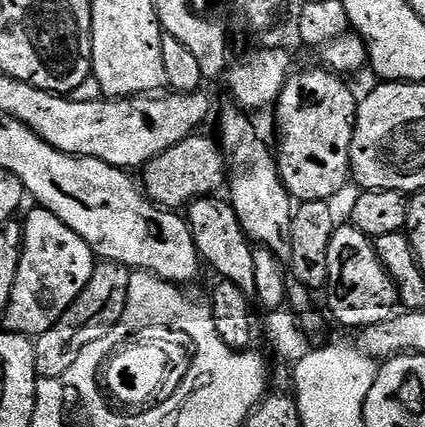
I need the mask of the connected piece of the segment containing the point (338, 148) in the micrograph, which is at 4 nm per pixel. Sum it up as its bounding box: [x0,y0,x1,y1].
[275,67,359,202]

